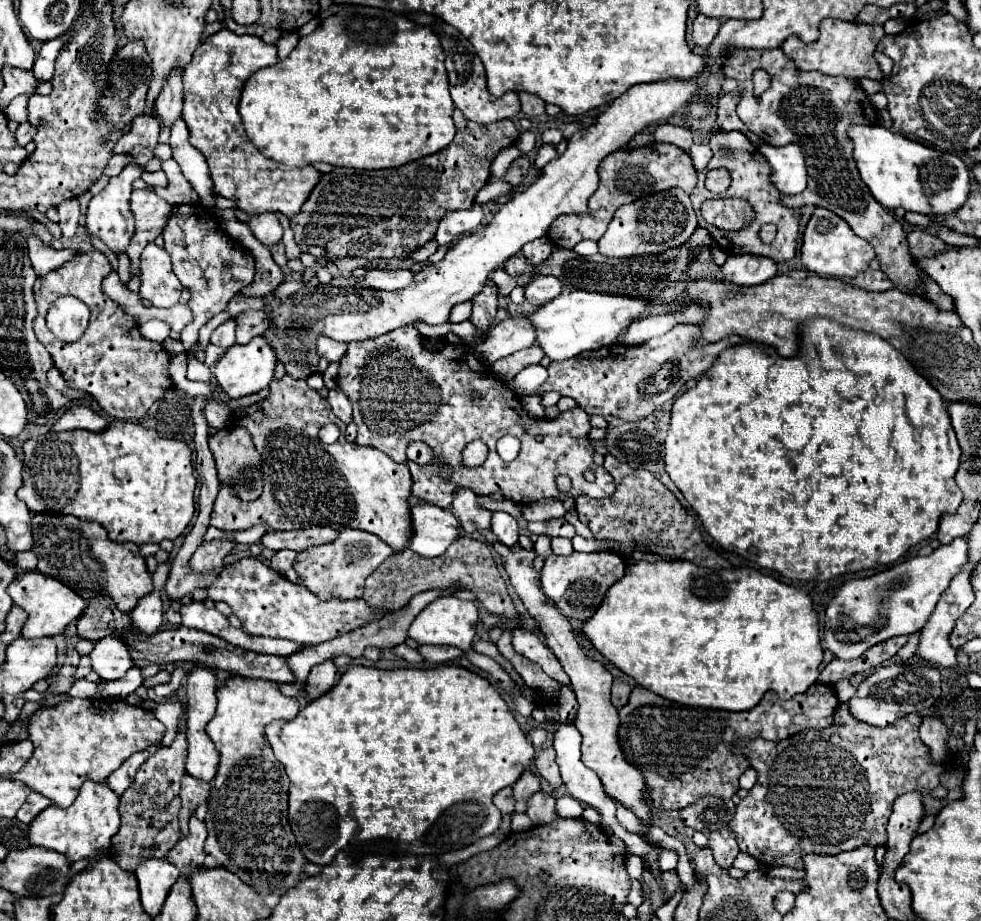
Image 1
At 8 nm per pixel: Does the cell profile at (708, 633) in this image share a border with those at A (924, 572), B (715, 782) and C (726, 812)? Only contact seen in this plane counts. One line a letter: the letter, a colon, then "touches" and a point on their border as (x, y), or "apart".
A: touches (820, 634)
B: touches (723, 708)
C: apart

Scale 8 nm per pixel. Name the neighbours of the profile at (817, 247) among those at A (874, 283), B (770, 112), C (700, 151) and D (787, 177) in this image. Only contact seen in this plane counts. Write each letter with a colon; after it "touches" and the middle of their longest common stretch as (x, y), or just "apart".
A: touches (860, 273)
B: touches (850, 228)
C: apart
D: apart

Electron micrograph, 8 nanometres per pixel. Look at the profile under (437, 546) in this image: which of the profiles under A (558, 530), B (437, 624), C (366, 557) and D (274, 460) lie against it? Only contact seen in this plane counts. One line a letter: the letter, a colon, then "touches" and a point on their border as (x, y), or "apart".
A: apart
B: apart
C: apart
D: touches (412, 527)

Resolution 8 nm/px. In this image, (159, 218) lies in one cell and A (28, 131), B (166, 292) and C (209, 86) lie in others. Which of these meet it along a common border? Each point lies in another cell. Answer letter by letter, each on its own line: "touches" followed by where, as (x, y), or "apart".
A: apart
B: touches (140, 257)
C: apart

